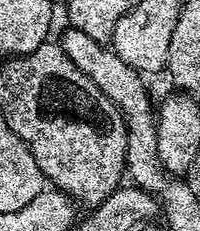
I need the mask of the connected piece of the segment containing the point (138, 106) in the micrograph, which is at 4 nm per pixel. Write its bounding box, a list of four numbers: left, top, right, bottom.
[58,26,165,190]

